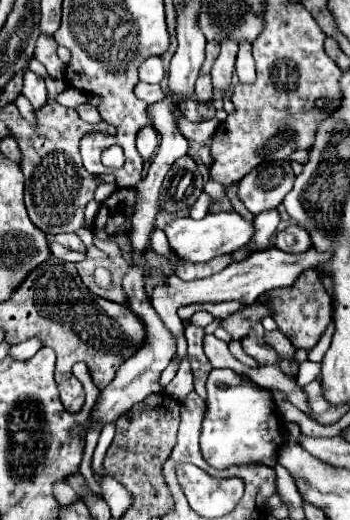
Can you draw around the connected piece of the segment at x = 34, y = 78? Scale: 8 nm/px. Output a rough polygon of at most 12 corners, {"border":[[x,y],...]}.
{"border":[[27,70],[21,94],[41,108],[47,102],[47,90],[41,76]]}

